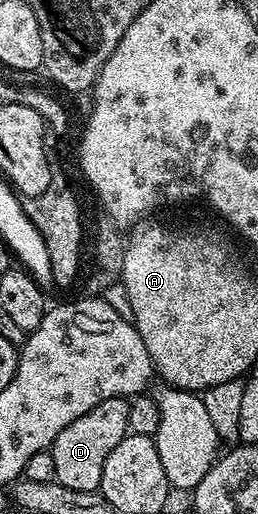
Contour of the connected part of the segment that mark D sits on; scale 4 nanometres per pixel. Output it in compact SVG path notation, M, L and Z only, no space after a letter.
M126 397L105 399L93 407L93 411L85 411L81 419L73 419L61 435L51 444L55 480L73 491L96 492L101 483L101 471L105 471L105 459L109 459L113 447L121 443L129 432L129 401Z

